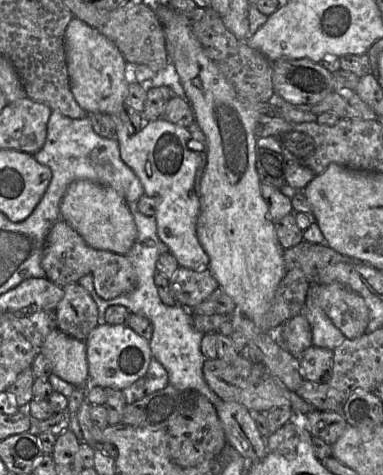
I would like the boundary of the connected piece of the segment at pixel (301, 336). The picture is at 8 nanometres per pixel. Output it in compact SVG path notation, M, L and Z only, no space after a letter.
M299 314L281 325L279 342L296 358L313 345L311 327L303 314Z

